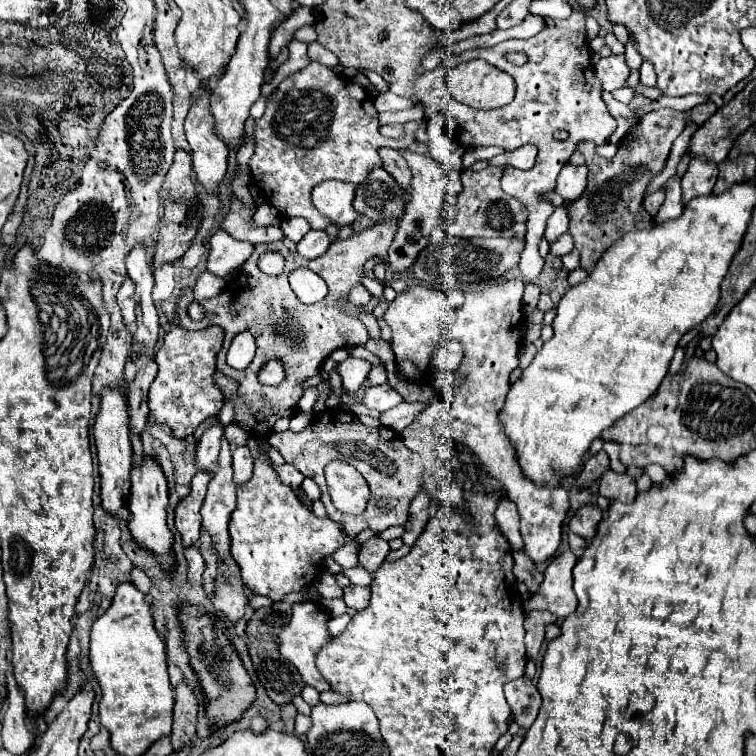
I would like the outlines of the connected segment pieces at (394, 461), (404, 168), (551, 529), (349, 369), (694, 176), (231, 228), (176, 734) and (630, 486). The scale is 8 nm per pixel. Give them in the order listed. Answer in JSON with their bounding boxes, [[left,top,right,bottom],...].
[[270,408,424,538],[380,148,412,188],[434,280,568,562],[340,356,372,392],[682,156,718,202],[220,196,284,244],[172,682,198,752],[600,470,636,502]]

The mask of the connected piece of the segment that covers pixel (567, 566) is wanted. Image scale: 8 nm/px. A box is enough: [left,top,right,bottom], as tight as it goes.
[524,550,578,618]

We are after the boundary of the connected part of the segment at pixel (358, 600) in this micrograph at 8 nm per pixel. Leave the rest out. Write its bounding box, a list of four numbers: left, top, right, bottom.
[344,586,370,610]

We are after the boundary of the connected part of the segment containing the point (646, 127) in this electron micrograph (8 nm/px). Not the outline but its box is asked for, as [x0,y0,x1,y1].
[568,101,716,272]

